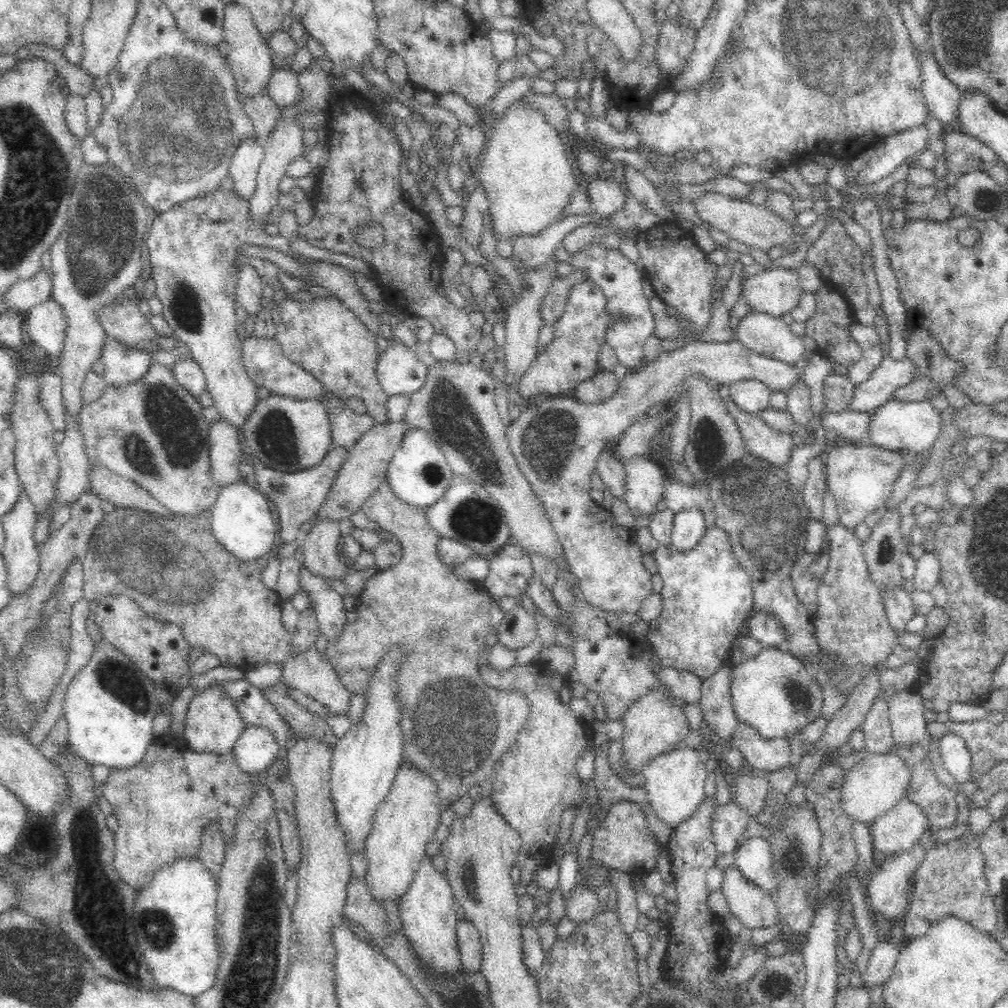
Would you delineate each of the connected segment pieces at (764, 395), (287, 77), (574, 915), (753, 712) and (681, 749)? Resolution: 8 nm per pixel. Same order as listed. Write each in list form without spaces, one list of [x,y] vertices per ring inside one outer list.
[[[738,380],[729,388],[734,405],[746,414],[758,415],[770,407],[769,398],[772,392],[759,380]]]
[[[274,68],[267,80],[265,94],[278,106],[289,107],[301,97],[297,73],[291,68]]]
[[[578,885],[570,890],[568,900],[564,902],[564,917],[576,924],[590,920],[594,914],[600,914],[602,910],[604,905],[596,899],[594,893]]]
[[[777,648],[762,649],[758,655],[742,660],[733,669],[730,680],[730,692],[733,711],[740,722],[756,729],[763,739],[778,737],[791,738],[810,722],[821,716],[823,702],[822,688],[810,674],[810,671],[794,655],[782,652]]]
[[[684,744],[650,760],[642,769],[644,787],[650,806],[664,824],[671,829],[686,820],[704,801],[705,762],[699,759],[696,748]]]

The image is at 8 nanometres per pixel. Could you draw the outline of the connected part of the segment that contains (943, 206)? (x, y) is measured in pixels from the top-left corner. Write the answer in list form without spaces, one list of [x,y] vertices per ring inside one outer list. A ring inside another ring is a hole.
[[[939,188],[936,195],[928,202],[906,203],[905,220],[929,220],[930,222],[946,222],[953,217],[953,207],[948,203],[946,192]]]

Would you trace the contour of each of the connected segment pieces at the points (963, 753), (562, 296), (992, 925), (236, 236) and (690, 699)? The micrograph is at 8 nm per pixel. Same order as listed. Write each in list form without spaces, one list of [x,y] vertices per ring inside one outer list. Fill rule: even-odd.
[[[947,732],[938,742],[943,767],[948,770],[950,776],[959,784],[970,781],[972,755],[970,755],[970,749],[966,746],[964,739]]]
[[[574,269],[567,277],[552,282],[552,286],[542,302],[542,308],[540,308],[544,324],[554,324],[562,316],[570,288],[574,284],[580,284],[586,280],[588,280],[586,269]]]
[[[932,830],[921,836],[919,843],[925,848],[925,857],[915,876],[908,909],[899,922],[906,940],[924,937],[932,925],[946,916],[960,918],[986,934],[996,930],[997,911],[989,894],[980,840],[981,836],[964,834],[945,844],[938,844]]]
[[[216,188],[207,196],[180,202],[168,212],[153,214],[144,242],[149,251],[150,277],[154,280],[158,300],[162,301],[162,316],[176,339],[186,344],[190,358],[201,366],[206,377],[207,390],[220,417],[236,431],[242,431],[259,399],[256,395],[257,387],[244,368],[241,340],[236,333],[235,286],[238,269],[236,271],[233,268],[234,259],[239,255],[240,246],[246,243],[272,247],[290,256],[294,254],[293,249],[282,235],[268,235],[264,227],[250,217],[248,201],[237,196],[236,192],[226,192],[222,188]]]
[[[660,662],[660,665],[659,674],[655,676],[661,678],[661,681],[667,686],[672,696],[683,702],[698,705],[702,694],[703,680],[690,672],[684,671],[680,673],[664,667],[662,662]]]

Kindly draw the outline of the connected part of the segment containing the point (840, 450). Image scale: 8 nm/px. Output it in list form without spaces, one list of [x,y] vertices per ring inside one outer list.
[[[838,442],[829,447],[824,453],[827,488],[834,495],[841,524],[854,530],[866,520],[866,516],[883,506],[897,477],[904,468],[914,466],[914,462],[920,462],[916,455],[900,455],[900,452],[886,451],[867,444]]]

